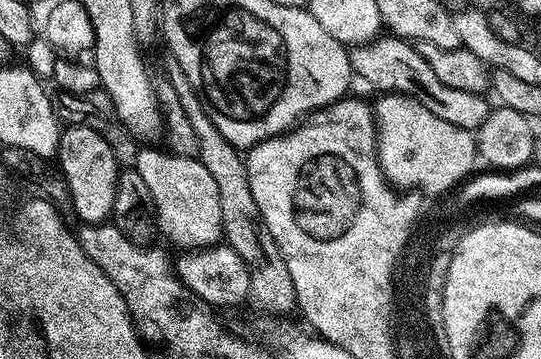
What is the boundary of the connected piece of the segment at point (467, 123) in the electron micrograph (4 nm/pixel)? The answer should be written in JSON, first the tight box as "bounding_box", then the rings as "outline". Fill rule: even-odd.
{"bounding_box":[351,37,490,132],"outline":[[[395,37],[384,38],[374,39],[371,45],[351,48],[352,69],[357,80],[365,79],[370,86],[377,87],[377,92],[380,93],[408,95],[411,99],[417,99],[419,103],[426,105],[426,109],[430,109],[430,113],[442,117],[442,121],[450,121],[450,125],[458,125],[458,129],[475,132],[484,124],[490,110],[490,104],[487,103],[484,95],[466,93],[466,89],[450,89],[450,85],[442,85],[442,81],[438,81],[438,76],[434,74],[434,69],[426,65],[426,57],[422,57],[422,53],[418,53],[409,40]]]}

